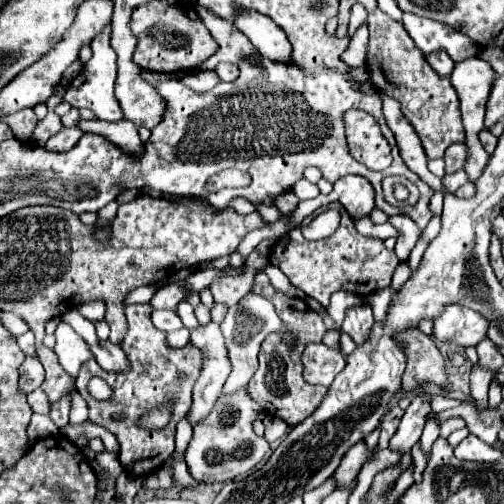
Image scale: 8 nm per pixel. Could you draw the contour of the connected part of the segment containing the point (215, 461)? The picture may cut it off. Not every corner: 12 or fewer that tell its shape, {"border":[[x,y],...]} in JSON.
{"border":[[247,387],[221,395],[185,453],[199,481],[231,481],[269,451]]}

